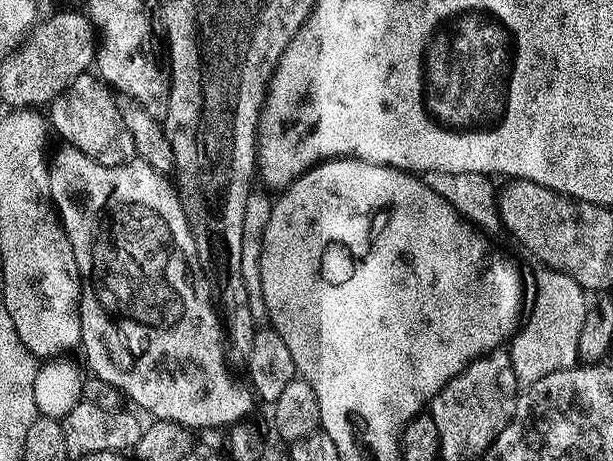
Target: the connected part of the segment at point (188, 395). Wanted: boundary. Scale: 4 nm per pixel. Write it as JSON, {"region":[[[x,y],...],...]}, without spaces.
{"region":[[[59,146],[59,149],[54,149],[53,155],[49,160],[49,167],[47,169],[49,174],[49,195],[52,203],[55,205],[55,211],[59,213],[59,223],[62,224],[65,234],[69,238],[69,246],[73,246],[73,258],[77,262],[77,270],[79,271],[79,279],[81,281],[81,295],[79,298],[79,316],[80,316],[80,338],[81,338],[81,351],[87,355],[87,364],[91,367],[91,372],[99,380],[104,380],[111,388],[116,388],[119,392],[124,392],[137,407],[140,408],[140,413],[148,412],[151,418],[155,420],[170,420],[173,424],[180,424],[181,427],[188,430],[196,430],[195,428],[215,428],[218,424],[228,424],[228,426],[234,426],[240,422],[246,421],[246,416],[251,412],[251,400],[253,401],[253,392],[246,383],[238,384],[233,377],[227,373],[227,364],[229,365],[229,353],[225,347],[225,332],[221,328],[218,332],[207,332],[207,328],[203,328],[203,320],[199,316],[199,296],[195,296],[195,288],[191,288],[191,276],[187,276],[187,268],[192,268],[196,263],[193,259],[196,255],[197,249],[195,246],[195,232],[191,227],[190,220],[187,219],[187,214],[183,210],[183,200],[181,199],[180,193],[176,191],[171,184],[167,181],[168,177],[164,173],[153,170],[153,166],[149,166],[144,160],[138,158],[132,158],[127,161],[126,164],[99,164],[95,160],[90,160],[85,154],[81,154],[81,150],[72,148],[70,146]]]}

